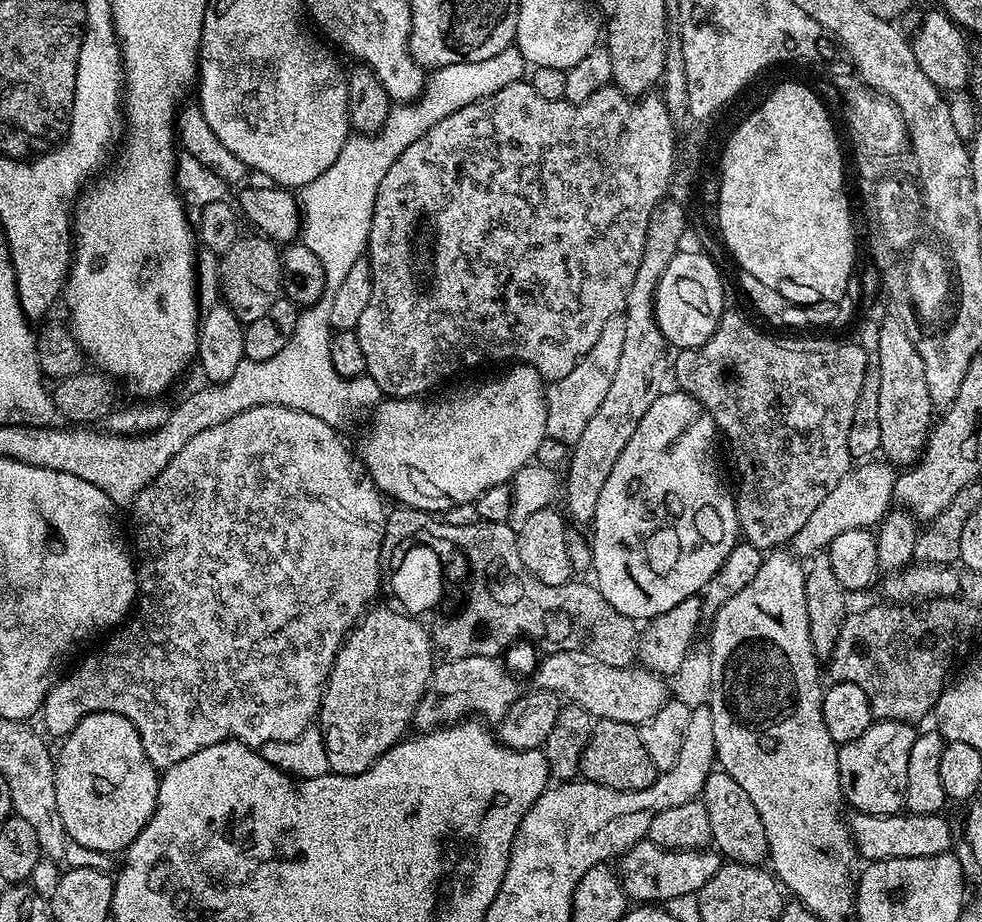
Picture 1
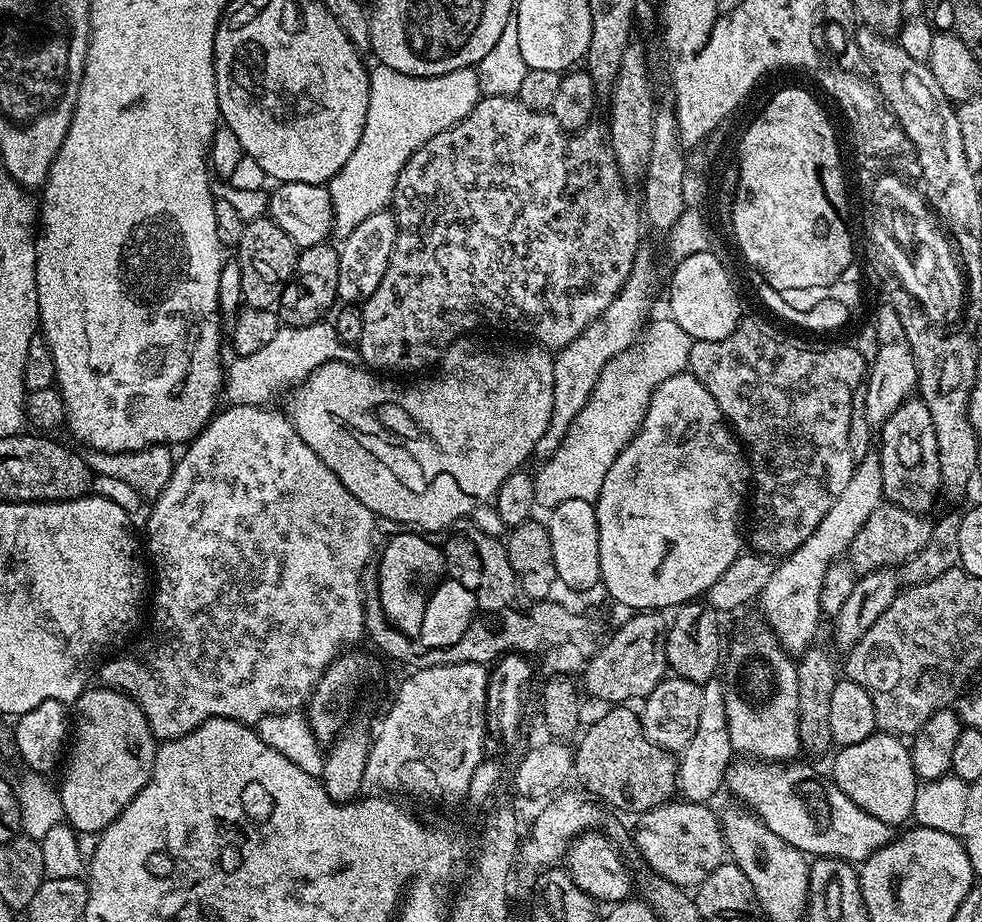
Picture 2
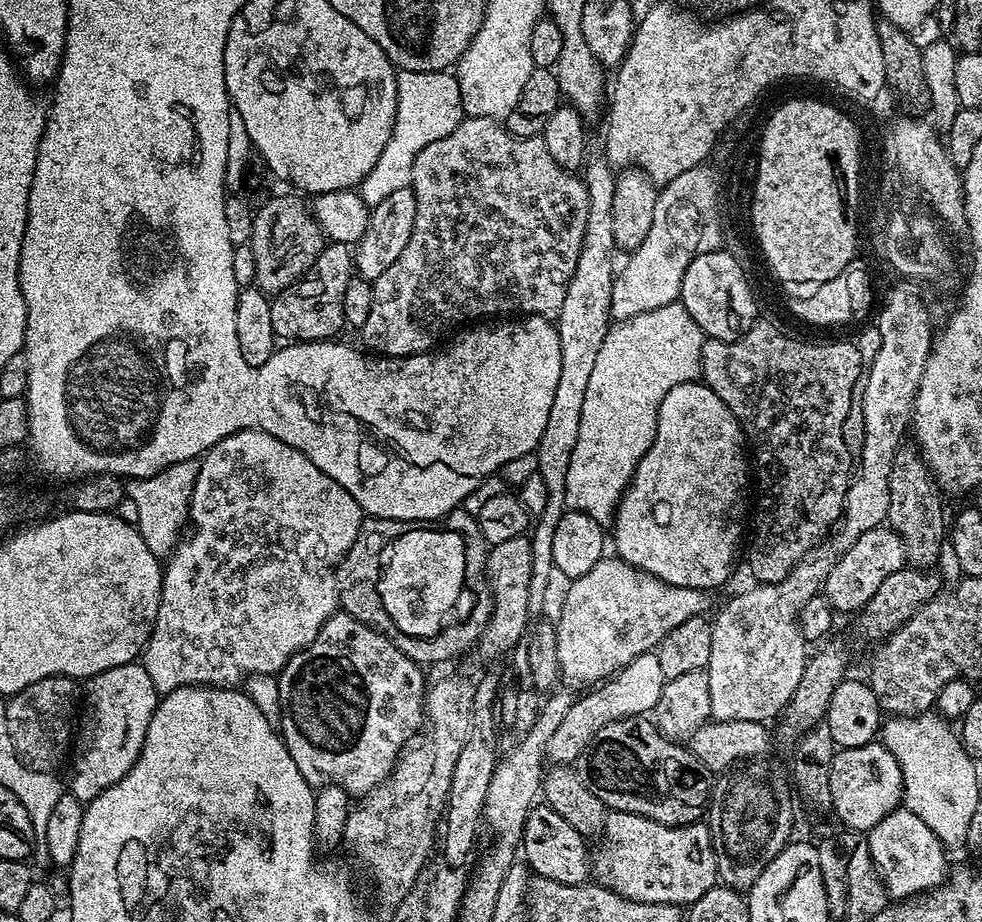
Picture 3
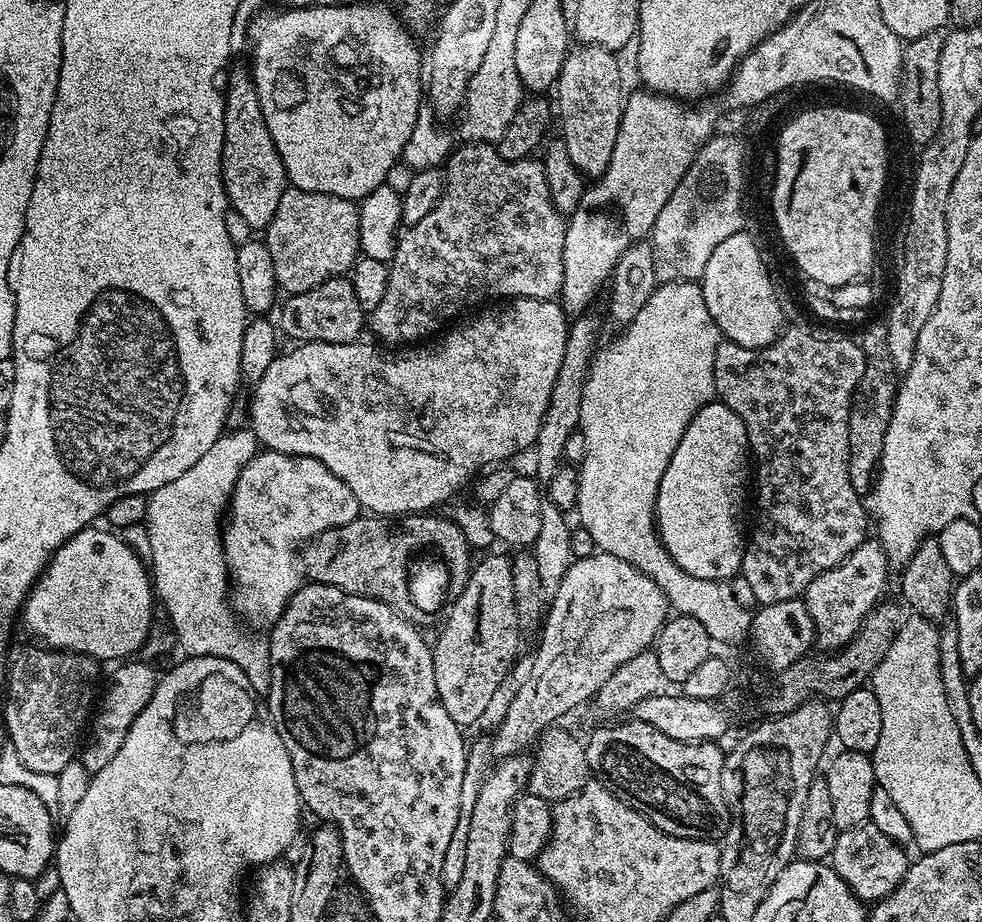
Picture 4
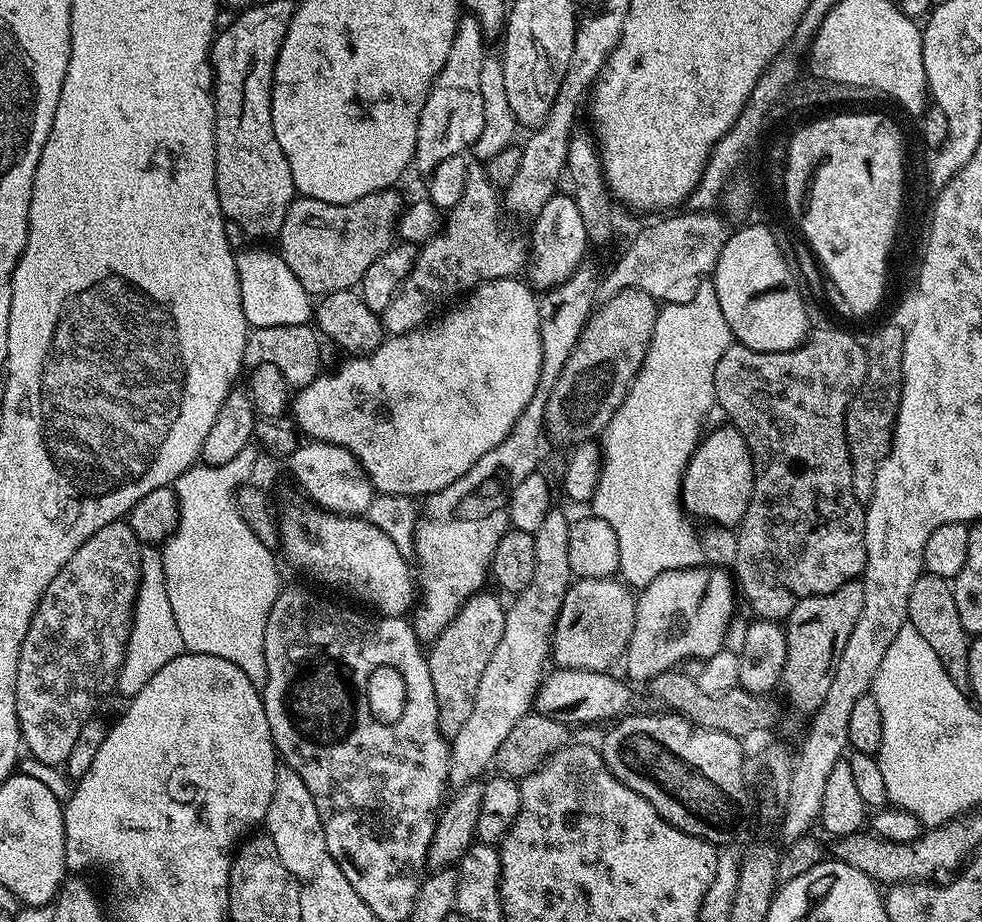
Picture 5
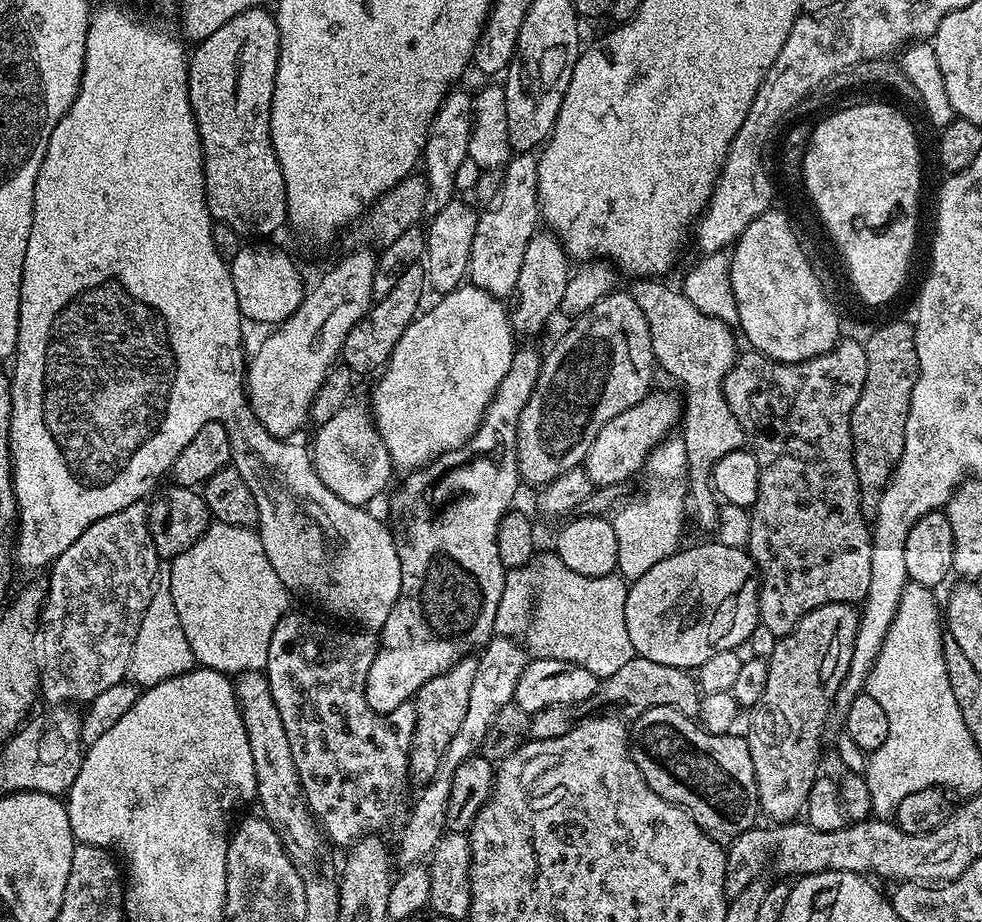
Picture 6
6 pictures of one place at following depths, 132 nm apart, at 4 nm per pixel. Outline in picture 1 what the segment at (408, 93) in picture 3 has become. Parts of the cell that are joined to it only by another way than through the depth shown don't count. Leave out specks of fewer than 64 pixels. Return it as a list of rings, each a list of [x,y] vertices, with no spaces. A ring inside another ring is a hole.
[[[516,47],[486,58],[486,62],[458,62],[454,66],[442,66],[431,73],[426,87],[415,102],[400,102],[389,107],[388,115],[380,126],[378,134],[352,134],[342,146],[334,166],[314,182],[310,182],[299,193],[298,201],[302,213],[302,242],[322,262],[329,289],[342,286],[346,273],[354,262],[360,260],[368,247],[370,222],[374,210],[374,198],[386,170],[394,166],[398,154],[410,142],[418,142],[426,130],[430,130],[442,118],[470,106],[508,84],[523,81],[526,76],[526,61]]]

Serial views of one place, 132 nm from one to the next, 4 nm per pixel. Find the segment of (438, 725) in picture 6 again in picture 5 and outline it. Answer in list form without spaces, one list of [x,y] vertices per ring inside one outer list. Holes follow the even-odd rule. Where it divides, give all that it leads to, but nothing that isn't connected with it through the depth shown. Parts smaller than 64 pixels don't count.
[[[488,591],[473,594],[446,630],[431,641],[426,652],[430,679],[434,681],[434,698],[438,698],[440,731],[448,738],[456,736],[466,718],[470,718],[470,710],[474,710],[474,694],[478,694],[478,682],[482,682],[482,670],[486,670],[498,642],[502,642],[502,632],[506,630],[505,601],[500,601],[495,591]]]

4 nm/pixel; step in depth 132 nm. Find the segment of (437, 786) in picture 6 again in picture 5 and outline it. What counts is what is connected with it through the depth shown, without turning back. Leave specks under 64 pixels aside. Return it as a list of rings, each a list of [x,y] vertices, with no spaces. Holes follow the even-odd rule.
[[[557,506],[548,510],[534,538],[534,578],[530,586],[515,597],[513,604],[507,605],[504,617],[506,630],[502,632],[502,642],[494,649],[494,655],[482,670],[482,682],[478,682],[478,694],[474,694],[474,710],[466,718],[462,730],[451,737],[450,766],[448,783],[453,789],[465,787],[477,781],[480,774],[495,761],[498,746],[502,746],[506,734],[522,717],[527,716],[534,704],[534,697],[545,675],[544,659],[547,661],[552,647],[553,629],[562,610],[563,599],[574,581],[567,557],[570,545],[570,517]]]

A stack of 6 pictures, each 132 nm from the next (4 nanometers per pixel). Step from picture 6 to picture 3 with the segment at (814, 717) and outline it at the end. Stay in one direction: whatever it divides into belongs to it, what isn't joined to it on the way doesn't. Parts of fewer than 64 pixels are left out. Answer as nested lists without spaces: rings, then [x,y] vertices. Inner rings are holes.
[[[888,526],[866,530],[866,534],[862,534],[862,538],[858,538],[858,542],[854,542],[854,546],[850,546],[850,550],[843,552],[836,560],[826,578],[822,594],[832,603],[837,613],[859,613],[864,603],[874,598],[882,581],[890,578],[890,574],[894,574],[899,568],[905,567],[905,564],[904,543],[897,532],[893,532]]]

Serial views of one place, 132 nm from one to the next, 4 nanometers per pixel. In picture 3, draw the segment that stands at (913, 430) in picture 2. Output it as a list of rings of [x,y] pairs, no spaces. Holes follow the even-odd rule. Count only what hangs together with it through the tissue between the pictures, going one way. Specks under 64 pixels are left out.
[[[901,450],[894,458],[894,471],[890,474],[890,510],[887,523],[897,532],[904,543],[907,563],[914,568],[932,570],[939,562],[939,551],[946,541],[944,504],[940,501],[941,489],[932,471],[919,451]]]

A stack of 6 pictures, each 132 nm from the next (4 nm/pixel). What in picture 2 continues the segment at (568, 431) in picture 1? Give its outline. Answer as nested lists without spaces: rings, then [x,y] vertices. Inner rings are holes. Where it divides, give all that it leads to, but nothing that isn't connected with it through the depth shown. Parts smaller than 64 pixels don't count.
[[[645,254],[637,255],[634,266],[630,270],[630,278],[622,286],[622,290],[602,310],[602,314],[570,346],[559,349],[554,356],[554,406],[550,414],[550,422],[546,434],[538,438],[534,456],[537,461],[551,460],[553,454],[562,446],[562,438],[566,430],[578,418],[578,414],[590,398],[602,370],[610,358],[622,354],[631,348],[645,327],[644,315],[648,312],[648,295],[652,292],[652,260]]]

